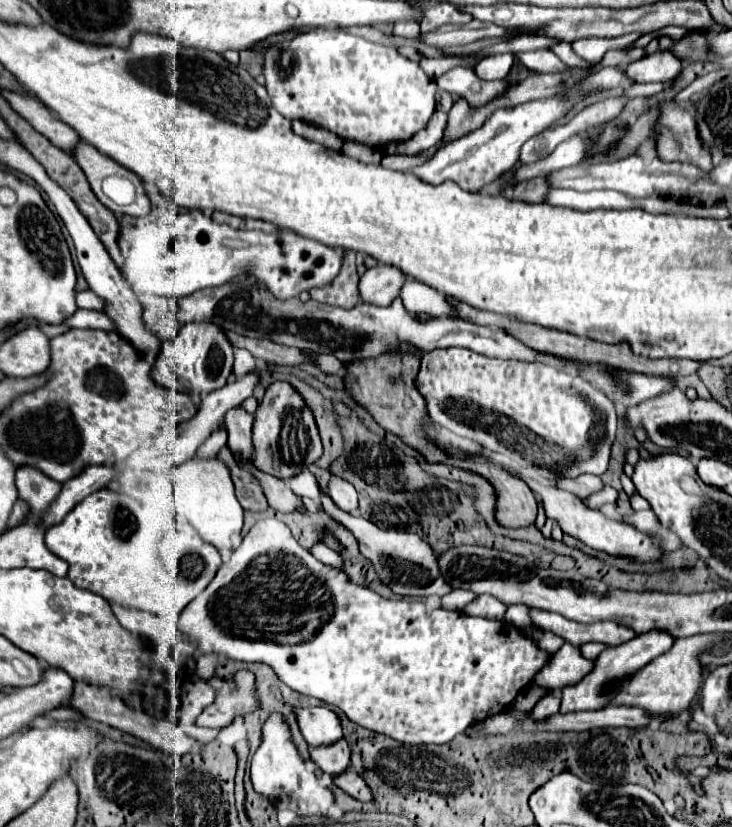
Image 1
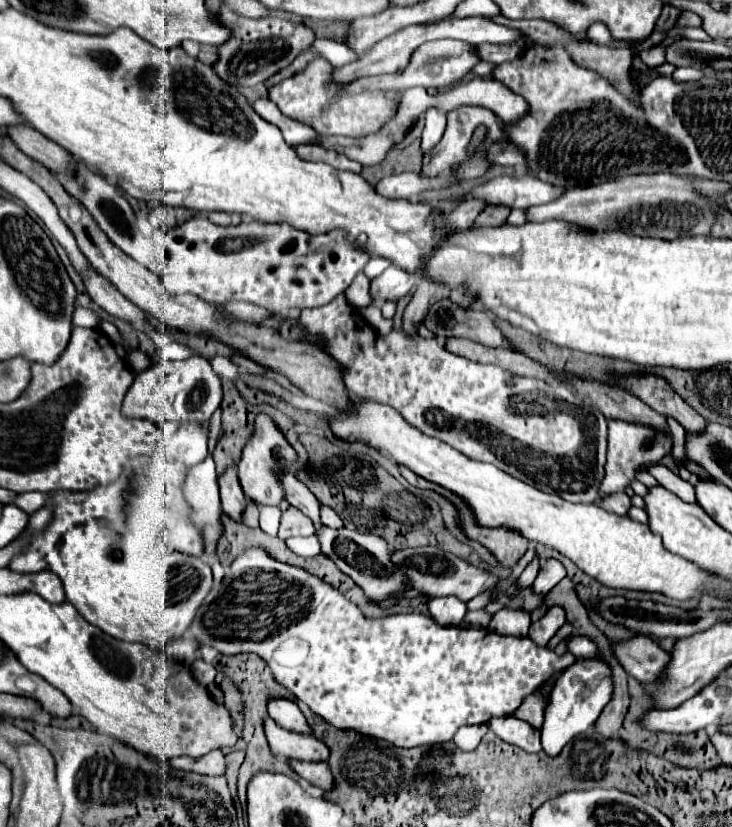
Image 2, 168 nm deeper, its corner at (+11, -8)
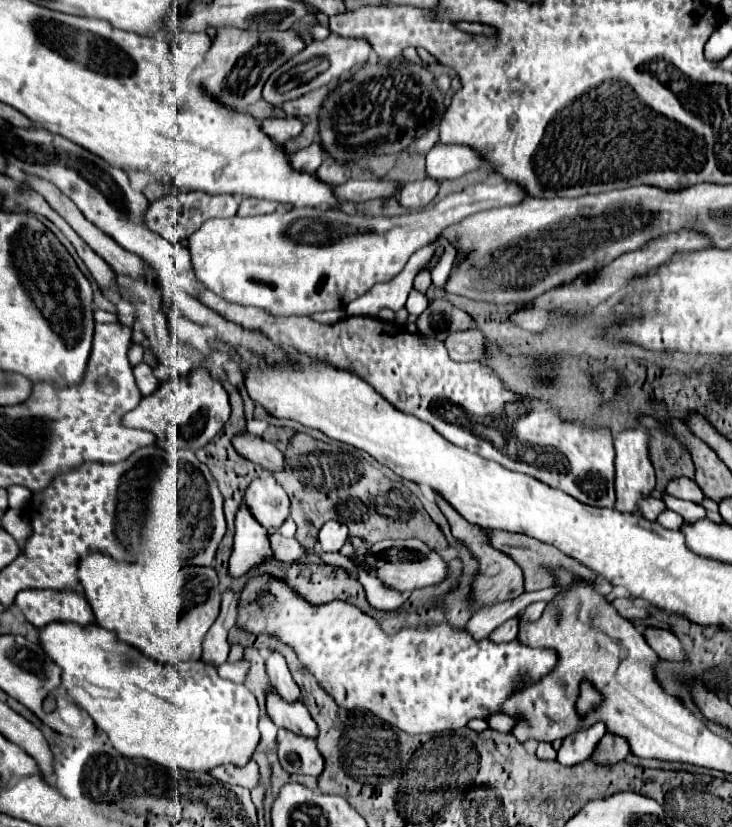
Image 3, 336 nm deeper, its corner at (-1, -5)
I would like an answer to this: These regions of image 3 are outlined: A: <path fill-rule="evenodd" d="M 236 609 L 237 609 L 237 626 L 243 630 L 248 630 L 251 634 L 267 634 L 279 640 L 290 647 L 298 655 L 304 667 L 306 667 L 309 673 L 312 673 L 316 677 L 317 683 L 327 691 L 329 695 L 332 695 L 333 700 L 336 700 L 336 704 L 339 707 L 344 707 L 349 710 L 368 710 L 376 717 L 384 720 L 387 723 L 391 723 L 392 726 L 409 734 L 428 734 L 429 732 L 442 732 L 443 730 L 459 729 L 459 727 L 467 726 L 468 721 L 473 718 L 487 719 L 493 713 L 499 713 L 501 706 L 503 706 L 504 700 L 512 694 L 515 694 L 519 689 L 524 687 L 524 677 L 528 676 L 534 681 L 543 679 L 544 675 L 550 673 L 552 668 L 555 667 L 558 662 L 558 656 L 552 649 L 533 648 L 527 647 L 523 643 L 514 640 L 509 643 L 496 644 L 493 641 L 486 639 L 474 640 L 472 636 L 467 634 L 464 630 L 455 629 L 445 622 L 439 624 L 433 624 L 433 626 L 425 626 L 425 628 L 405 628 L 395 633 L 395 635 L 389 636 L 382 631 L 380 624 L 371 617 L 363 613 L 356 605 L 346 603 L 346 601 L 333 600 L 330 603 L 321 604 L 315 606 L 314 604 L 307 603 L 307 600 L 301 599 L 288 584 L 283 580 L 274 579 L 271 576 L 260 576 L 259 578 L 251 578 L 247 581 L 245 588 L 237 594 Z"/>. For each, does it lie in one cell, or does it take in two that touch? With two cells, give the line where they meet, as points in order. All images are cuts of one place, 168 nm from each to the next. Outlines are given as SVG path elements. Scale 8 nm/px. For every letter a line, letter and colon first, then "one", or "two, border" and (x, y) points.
A: one

